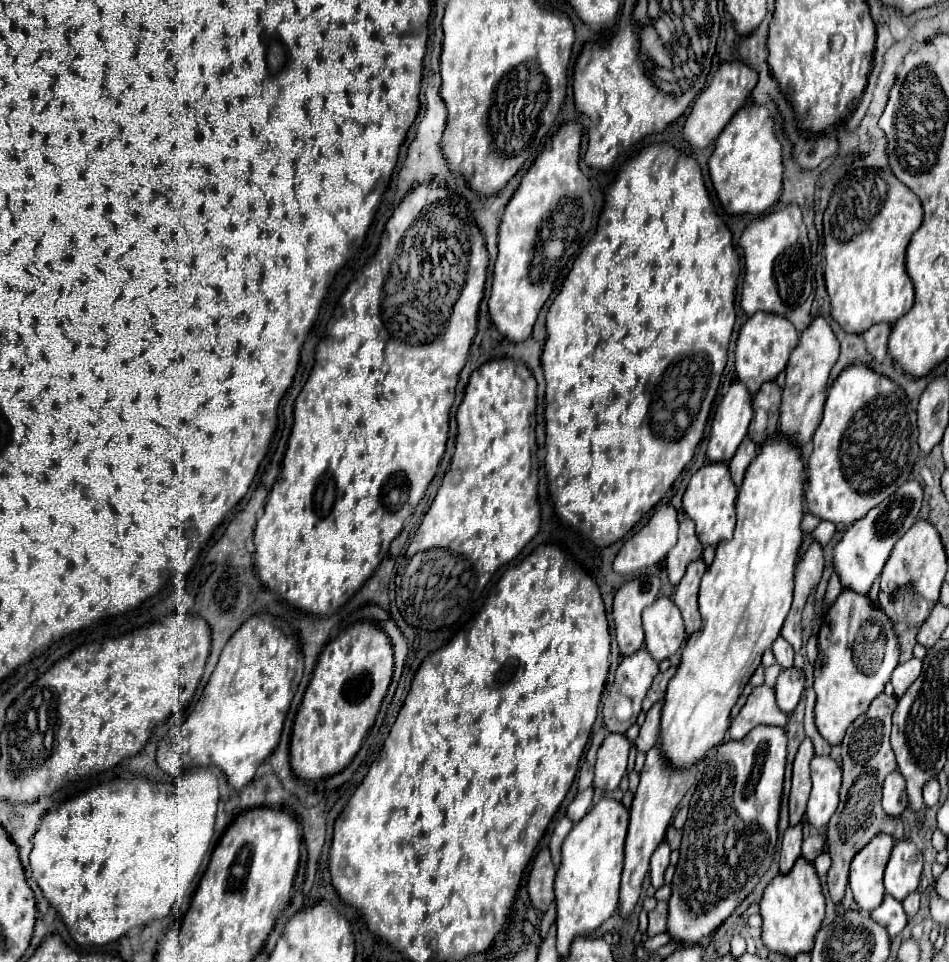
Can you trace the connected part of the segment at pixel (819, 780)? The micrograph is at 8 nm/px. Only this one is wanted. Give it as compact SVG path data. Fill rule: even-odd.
M815 756L811 760L811 780L813 780L813 790L805 818L815 828L823 828L829 824L829 818L833 816L839 804L841 768L831 756Z

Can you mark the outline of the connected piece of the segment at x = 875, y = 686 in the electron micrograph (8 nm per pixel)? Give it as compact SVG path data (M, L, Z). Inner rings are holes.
M847 590L841 592L837 602L827 612L821 630L823 632L819 634L819 658L815 662L815 684L813 684L817 694L815 726L829 744L841 744L845 730L855 722L855 718L867 712L873 698L879 696L885 684L891 680L891 672L899 664L899 642L895 636L895 626L891 624L891 620L887 620L885 612L879 606L873 606L869 596L859 596L857 592Z

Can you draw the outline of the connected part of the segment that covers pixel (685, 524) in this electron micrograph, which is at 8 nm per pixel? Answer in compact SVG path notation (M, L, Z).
M681 518L679 522L679 542L675 548L667 554L665 568L669 574L669 582L677 586L687 570L687 564L693 560L699 560L703 554L703 544L699 542L695 534L695 524L689 518Z

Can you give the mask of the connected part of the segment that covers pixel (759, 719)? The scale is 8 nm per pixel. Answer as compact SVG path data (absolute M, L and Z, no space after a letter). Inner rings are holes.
M757 686L749 694L741 712L733 718L729 736L731 740L741 740L751 728L765 724L765 726L781 726L785 728L789 722L789 714L783 712L775 702L775 692L769 686Z

